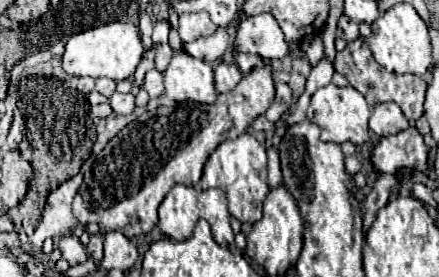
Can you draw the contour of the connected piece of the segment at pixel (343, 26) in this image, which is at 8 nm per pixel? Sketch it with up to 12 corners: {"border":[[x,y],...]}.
{"border":[[340,16],[338,32],[340,38],[352,42],[360,36],[358,24],[350,18]]}

